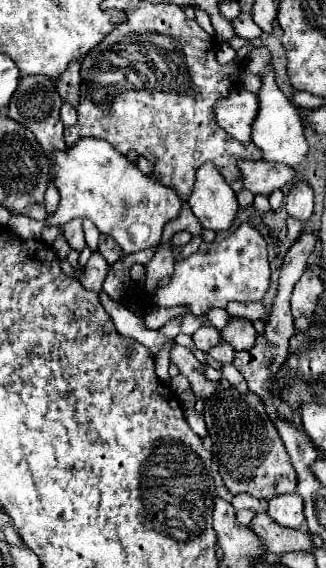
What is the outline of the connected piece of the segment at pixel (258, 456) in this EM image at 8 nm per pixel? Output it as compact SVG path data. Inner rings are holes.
M236 386L220 388L206 400L204 420L212 440L212 454L220 466L220 476L232 494L246 492L260 500L268 500L296 490L296 472L288 452L256 394Z

